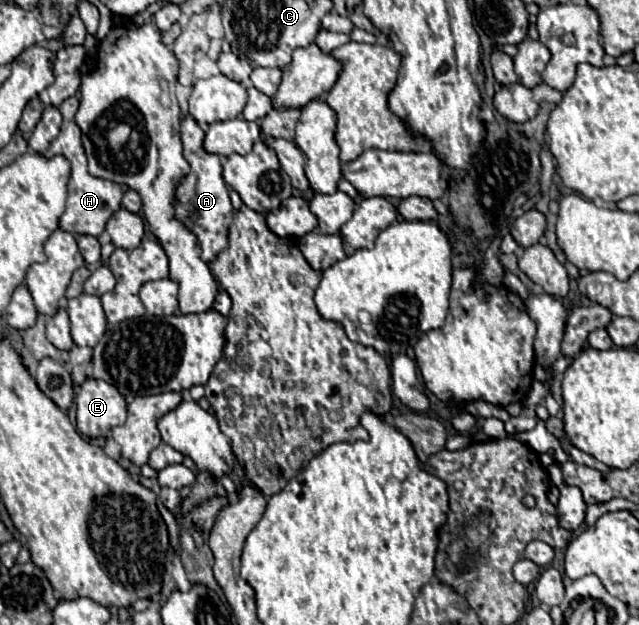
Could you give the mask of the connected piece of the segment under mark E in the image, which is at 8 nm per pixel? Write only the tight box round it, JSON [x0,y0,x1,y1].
[77,378,127,438]

